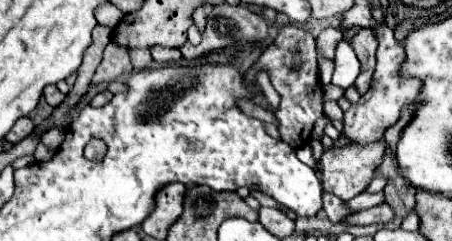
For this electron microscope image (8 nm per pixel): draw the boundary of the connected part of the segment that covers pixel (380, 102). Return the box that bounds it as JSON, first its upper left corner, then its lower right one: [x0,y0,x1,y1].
[344,23,422,143]

